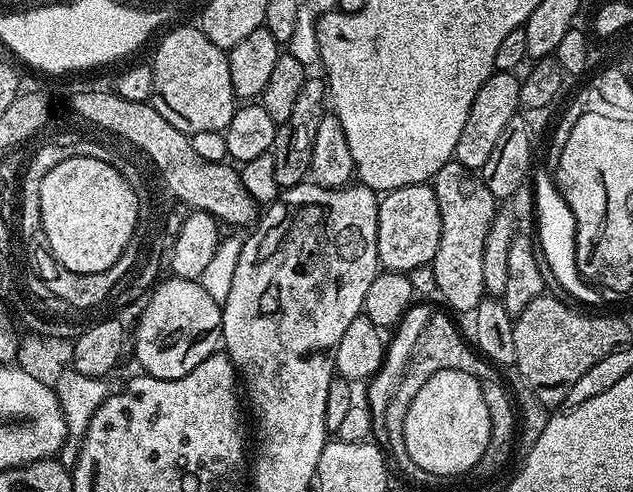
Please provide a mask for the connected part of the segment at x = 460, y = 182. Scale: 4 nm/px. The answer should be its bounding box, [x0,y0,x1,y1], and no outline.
[430,161,497,313]

